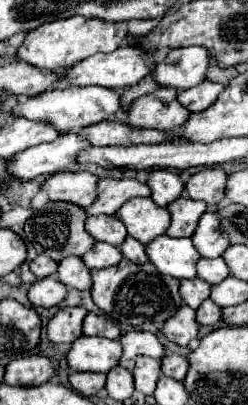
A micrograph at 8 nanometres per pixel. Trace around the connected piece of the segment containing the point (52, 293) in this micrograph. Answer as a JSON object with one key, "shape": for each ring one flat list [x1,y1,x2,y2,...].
{"shape":[[47,276,31,284,29,288,29,302,33,306,43,306,43,308,53,308,59,306,67,296,67,286,61,284,55,276]]}

